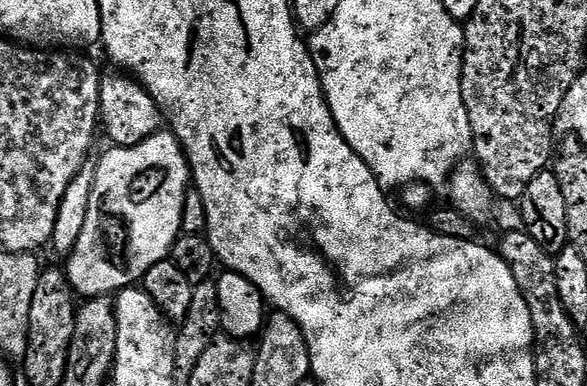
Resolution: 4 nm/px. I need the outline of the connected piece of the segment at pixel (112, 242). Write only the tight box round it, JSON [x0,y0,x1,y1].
[66,131,190,299]

